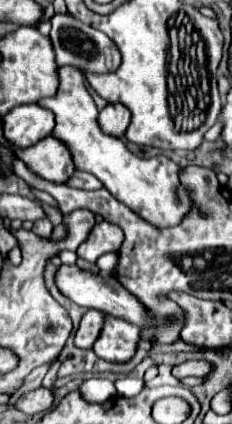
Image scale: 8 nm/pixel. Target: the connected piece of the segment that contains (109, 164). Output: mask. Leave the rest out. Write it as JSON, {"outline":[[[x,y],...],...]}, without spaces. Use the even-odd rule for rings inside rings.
{"outline":[[[66,65],[58,69],[58,75],[60,75],[60,89],[56,97],[38,101],[38,105],[54,111],[56,127],[52,135],[70,147],[76,167],[80,171],[96,175],[120,203],[138,213],[144,221],[156,227],[174,227],[182,223],[182,219],[194,209],[192,191],[184,187],[180,181],[182,167],[164,155],[150,159],[132,155],[118,137],[110,137],[100,129],[98,109],[94,99],[84,87],[82,73],[76,67]]]}

